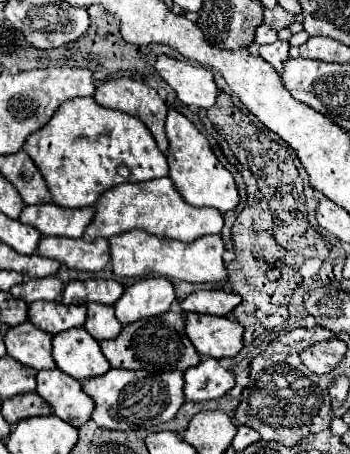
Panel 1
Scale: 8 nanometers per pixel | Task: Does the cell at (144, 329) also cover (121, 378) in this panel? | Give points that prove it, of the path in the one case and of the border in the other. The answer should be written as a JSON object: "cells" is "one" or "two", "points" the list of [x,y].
{"cells":"two","points":[[111,368],[129,369],[134,371],[146,370],[153,373],[175,370],[183,372]]}

